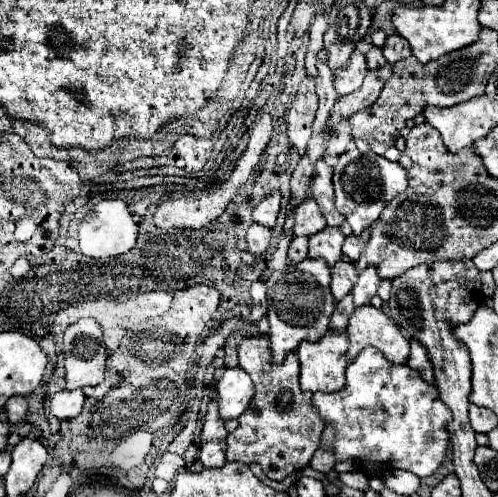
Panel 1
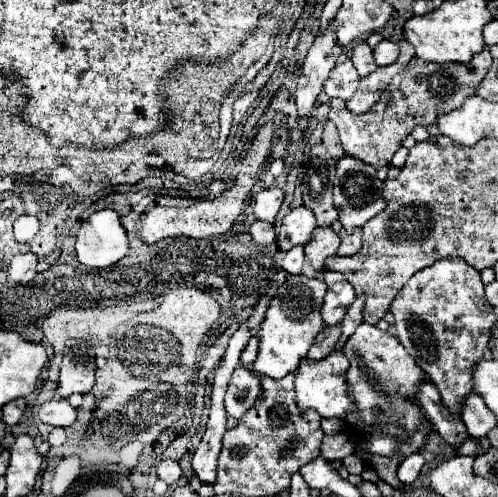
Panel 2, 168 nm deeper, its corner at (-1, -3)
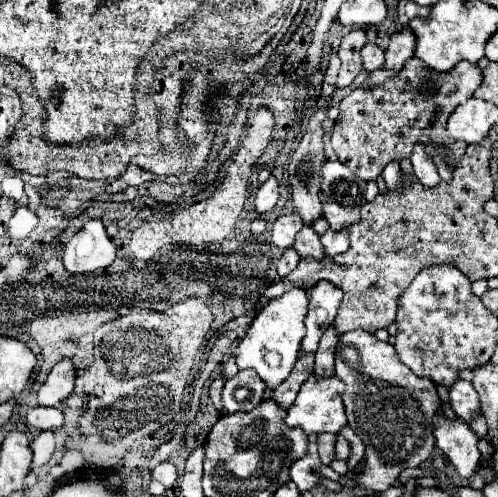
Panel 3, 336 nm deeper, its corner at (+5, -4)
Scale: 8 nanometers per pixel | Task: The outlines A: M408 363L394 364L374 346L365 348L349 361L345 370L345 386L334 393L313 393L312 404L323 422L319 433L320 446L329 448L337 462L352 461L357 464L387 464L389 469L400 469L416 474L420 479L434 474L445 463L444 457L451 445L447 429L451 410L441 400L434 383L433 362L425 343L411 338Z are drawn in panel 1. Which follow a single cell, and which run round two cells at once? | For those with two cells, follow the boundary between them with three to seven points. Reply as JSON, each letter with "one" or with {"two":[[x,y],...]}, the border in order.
{"A":{"two":[[406,363],[420,374],[433,383]]}}

